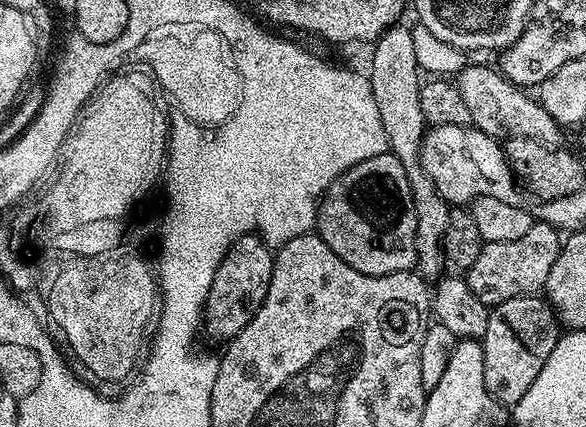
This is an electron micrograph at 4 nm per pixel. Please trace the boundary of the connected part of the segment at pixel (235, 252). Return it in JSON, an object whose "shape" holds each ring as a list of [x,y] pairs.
{"shape":[[[252,234],[236,240],[227,249],[221,266],[217,266],[207,304],[203,308],[201,324],[205,332],[220,342],[232,340],[237,334],[241,334],[241,330],[245,330],[245,326],[257,314],[261,302],[265,302],[274,265],[272,249],[262,236]]]}

